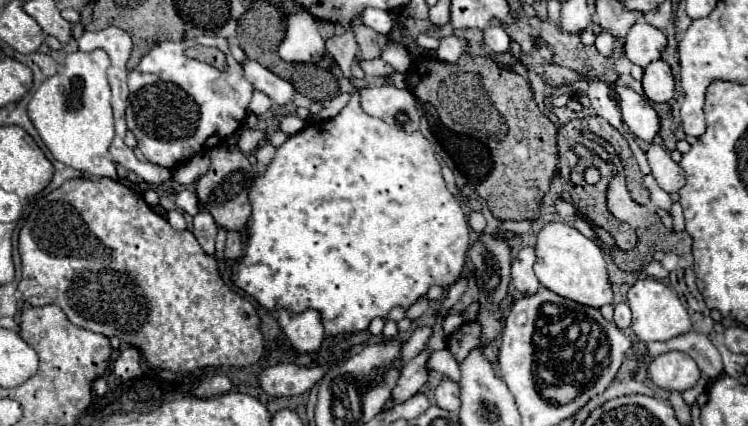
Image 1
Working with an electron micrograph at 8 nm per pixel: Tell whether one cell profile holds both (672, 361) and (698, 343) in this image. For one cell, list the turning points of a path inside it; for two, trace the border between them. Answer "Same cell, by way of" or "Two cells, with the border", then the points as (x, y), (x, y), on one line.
Two cells, with the border (651, 357), (671, 351), (685, 352), (690, 355), (690, 358), (694, 359), (702, 376)

